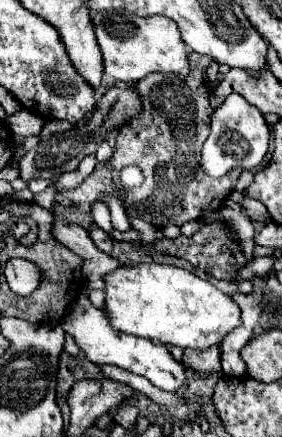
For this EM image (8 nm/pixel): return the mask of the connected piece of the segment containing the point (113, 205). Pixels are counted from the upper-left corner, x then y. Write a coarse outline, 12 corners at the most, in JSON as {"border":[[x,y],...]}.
{"border":[[106,194],[100,200],[112,214],[112,226],[124,232],[128,226],[128,216],[122,202]]}

